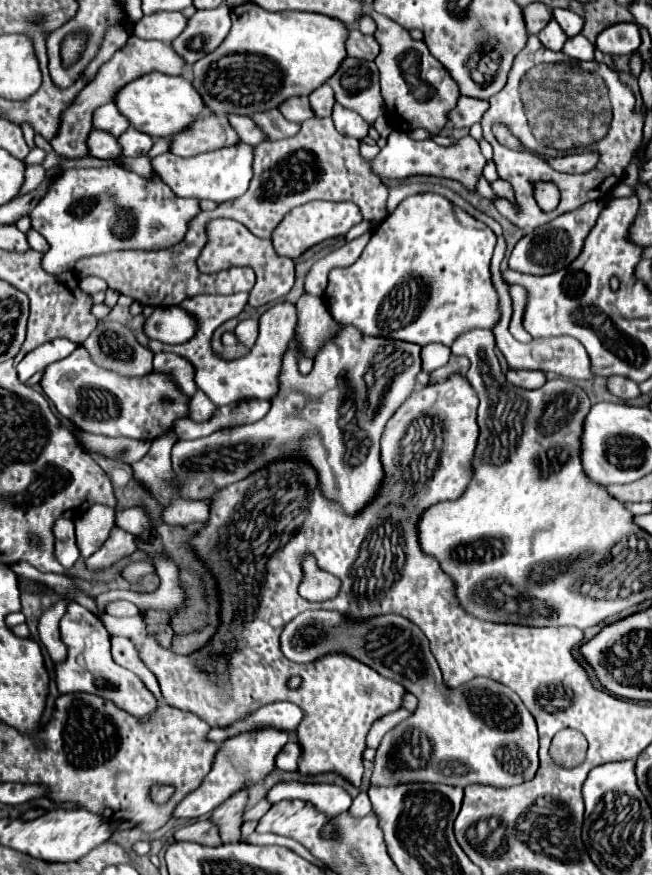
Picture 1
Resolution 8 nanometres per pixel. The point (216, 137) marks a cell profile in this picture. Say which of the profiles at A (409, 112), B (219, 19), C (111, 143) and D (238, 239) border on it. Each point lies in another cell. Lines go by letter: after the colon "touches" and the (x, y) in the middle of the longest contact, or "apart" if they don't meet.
A: apart
B: apart
C: apart
D: apart

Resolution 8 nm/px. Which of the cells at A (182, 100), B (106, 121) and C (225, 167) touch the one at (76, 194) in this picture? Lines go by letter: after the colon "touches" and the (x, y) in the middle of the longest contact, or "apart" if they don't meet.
A: apart
B: apart
C: touches (171, 188)

